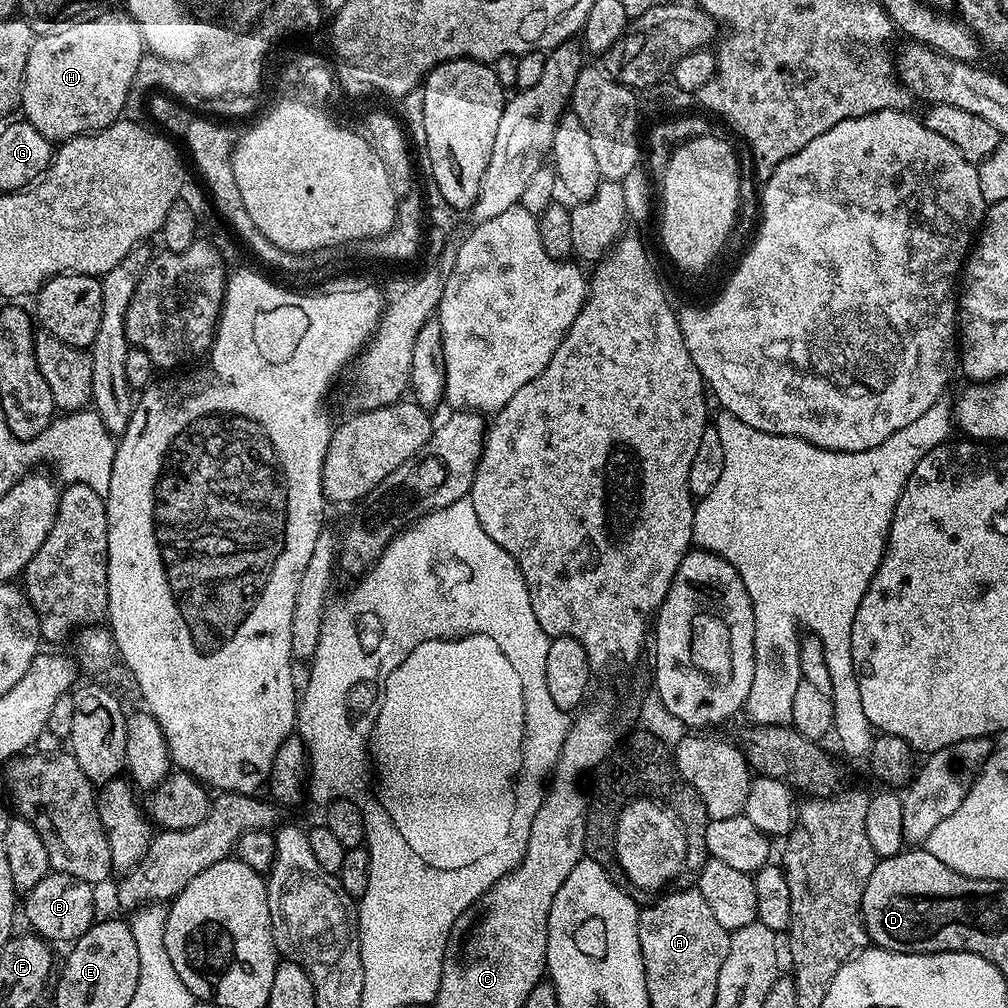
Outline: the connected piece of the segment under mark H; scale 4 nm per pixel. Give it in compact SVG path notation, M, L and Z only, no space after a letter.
M104 12L97 20L77 18L51 32L37 35L26 58L20 107L28 123L47 140L63 142L72 136L83 136L85 132L105 128L121 119L127 109L138 62L146 54L146 49L142 34L132 17L120 12Z

